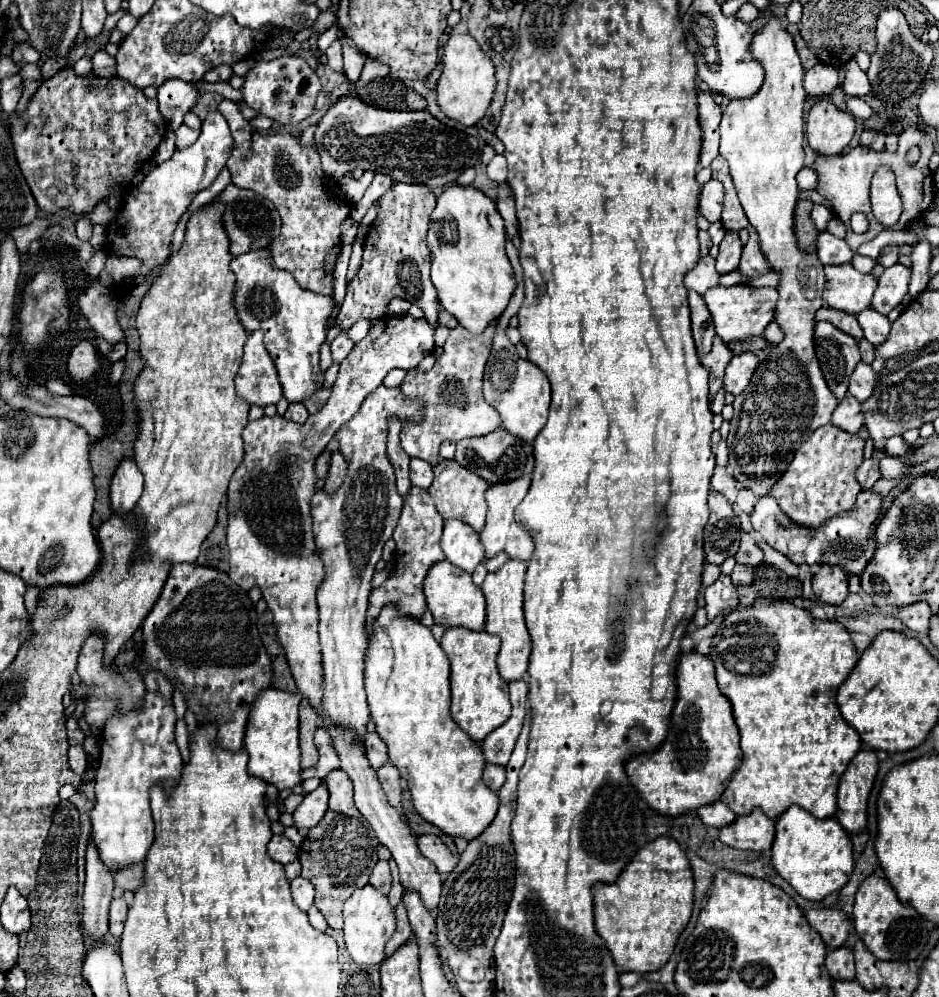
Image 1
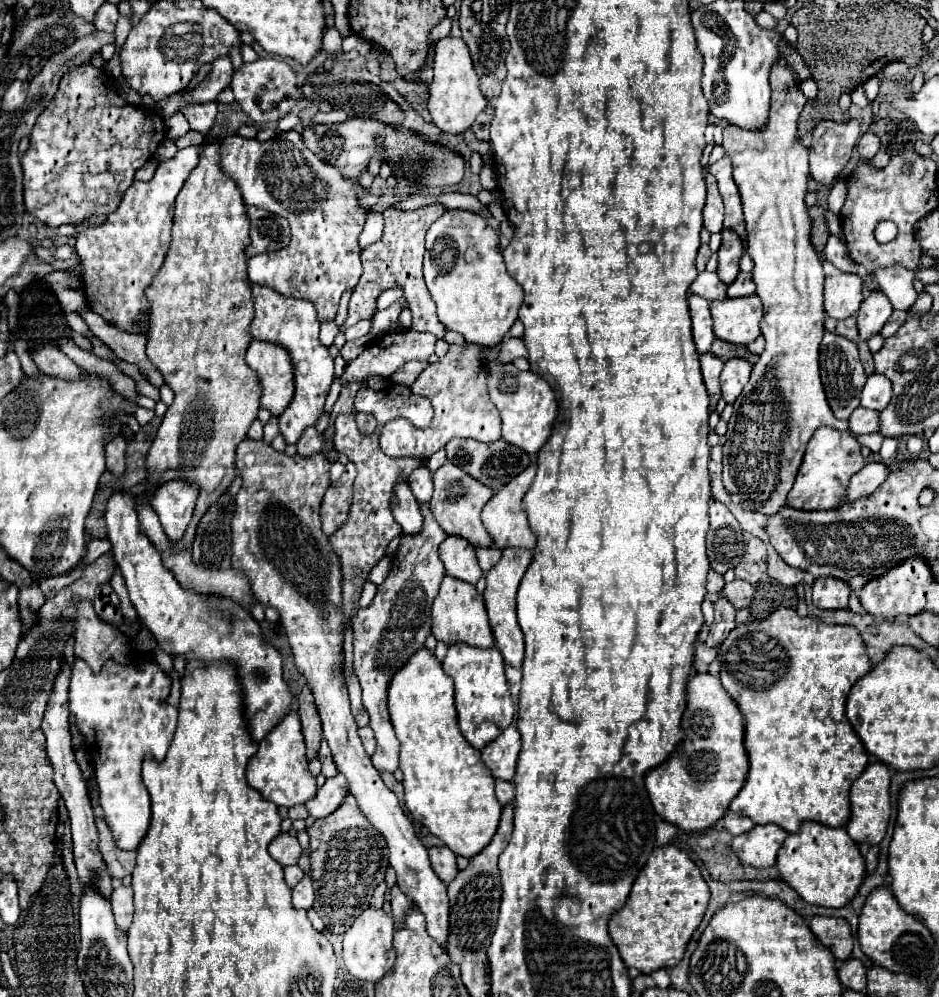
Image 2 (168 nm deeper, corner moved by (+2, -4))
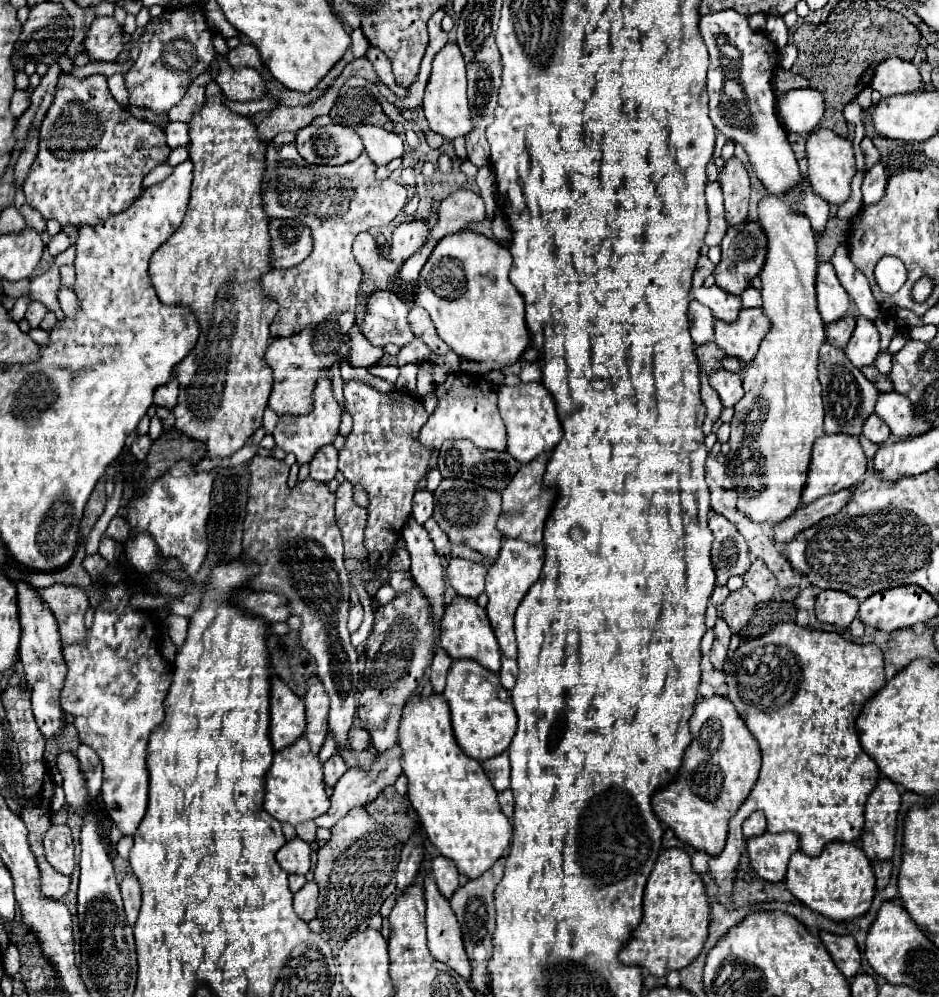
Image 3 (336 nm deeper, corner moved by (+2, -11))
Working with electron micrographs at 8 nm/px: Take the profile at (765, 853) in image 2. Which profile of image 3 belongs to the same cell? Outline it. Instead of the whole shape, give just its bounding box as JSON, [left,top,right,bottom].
[747,832,799,882]

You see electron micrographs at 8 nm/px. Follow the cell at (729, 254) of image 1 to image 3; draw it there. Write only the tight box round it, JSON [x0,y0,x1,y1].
[713,220,767,294]

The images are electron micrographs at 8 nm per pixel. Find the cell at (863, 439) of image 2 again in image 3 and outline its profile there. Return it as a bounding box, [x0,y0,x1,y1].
[723,196,825,524]

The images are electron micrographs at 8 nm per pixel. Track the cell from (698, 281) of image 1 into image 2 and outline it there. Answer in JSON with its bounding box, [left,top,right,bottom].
[691,271,727,301]

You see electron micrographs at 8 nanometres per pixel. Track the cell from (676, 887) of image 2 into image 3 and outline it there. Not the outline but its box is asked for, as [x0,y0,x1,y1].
[619,848,709,976]

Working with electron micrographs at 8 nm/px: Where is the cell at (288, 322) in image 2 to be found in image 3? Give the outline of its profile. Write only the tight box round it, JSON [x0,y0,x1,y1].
[273,378,341,464]

